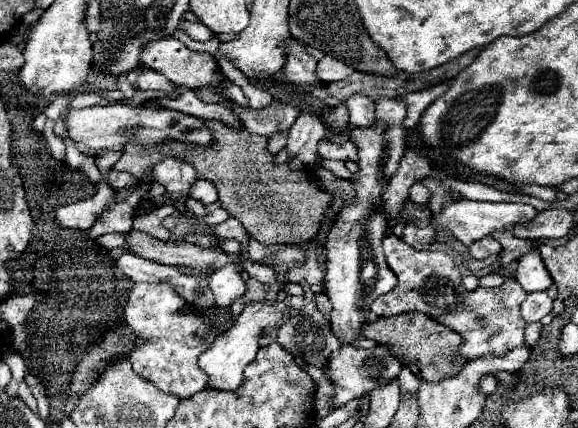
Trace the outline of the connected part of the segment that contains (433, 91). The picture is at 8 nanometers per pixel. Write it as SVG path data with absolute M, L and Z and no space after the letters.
M440 83L440 85L432 85L424 91L416 91L416 93L408 93L406 97L402 97L408 105L408 113L404 119L404 127L406 129L414 129L422 117L422 113L436 101L440 99L446 91L448 91L450 83Z

